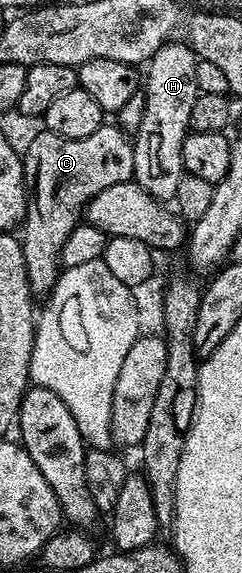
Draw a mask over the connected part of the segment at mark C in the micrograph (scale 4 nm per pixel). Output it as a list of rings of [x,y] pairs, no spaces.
[[[103,123],[88,139],[64,139],[55,133],[39,131],[26,153],[24,149],[22,172],[28,194],[28,208],[20,232],[26,278],[31,294],[46,295],[58,281],[64,239],[80,224],[86,204],[100,195],[104,187],[133,178],[134,146],[131,138],[114,123]]]

